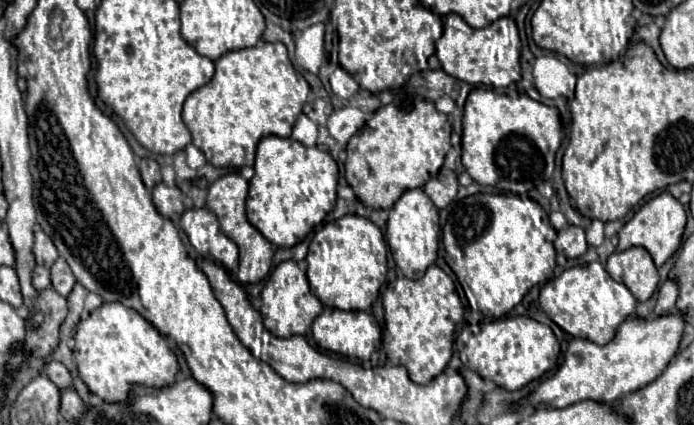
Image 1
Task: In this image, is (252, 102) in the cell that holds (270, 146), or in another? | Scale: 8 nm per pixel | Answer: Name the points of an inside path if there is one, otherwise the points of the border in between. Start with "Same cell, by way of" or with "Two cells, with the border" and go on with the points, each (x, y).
Two cells, with the border (251, 170), (255, 165), (255, 154), (257, 151), (258, 143), (265, 136), (267, 136), (267, 134), (277, 135), (278, 137), (291, 137)

